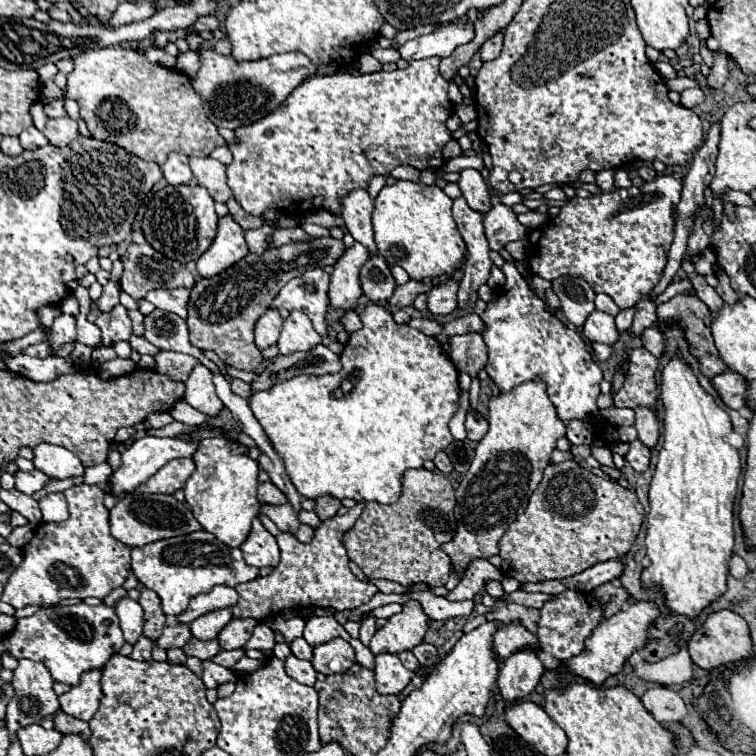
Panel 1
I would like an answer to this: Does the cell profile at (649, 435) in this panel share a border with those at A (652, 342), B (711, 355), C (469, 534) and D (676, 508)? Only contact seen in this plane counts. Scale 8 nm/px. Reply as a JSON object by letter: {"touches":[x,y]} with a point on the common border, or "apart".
{"A":"apart","B":"apart","C":"apart","D":{"touches":[660,429]}}

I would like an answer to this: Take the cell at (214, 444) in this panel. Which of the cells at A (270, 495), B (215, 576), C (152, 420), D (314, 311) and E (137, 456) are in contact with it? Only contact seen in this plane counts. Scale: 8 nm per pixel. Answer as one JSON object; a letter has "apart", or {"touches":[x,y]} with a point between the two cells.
{"A":{"touches":[257,494]},"B":{"touches":[219,539]},"C":"apart","D":"apart","E":{"touches":[196,449]}}

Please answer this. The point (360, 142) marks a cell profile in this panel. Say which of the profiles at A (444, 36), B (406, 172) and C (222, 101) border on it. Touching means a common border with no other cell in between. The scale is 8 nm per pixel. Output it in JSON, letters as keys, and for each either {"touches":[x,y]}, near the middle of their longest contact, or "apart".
{"A":{"touches":[425,57]},"B":{"touches":[405,164]},"C":{"touches":[279,107]}}

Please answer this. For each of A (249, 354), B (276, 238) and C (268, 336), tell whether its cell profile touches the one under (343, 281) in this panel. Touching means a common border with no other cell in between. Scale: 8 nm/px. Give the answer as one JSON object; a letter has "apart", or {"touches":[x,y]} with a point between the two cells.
{"A":{"touches":[339,257]},"B":"apart","C":"apart"}

